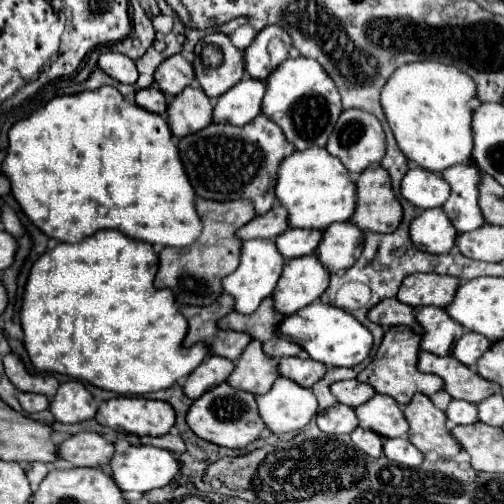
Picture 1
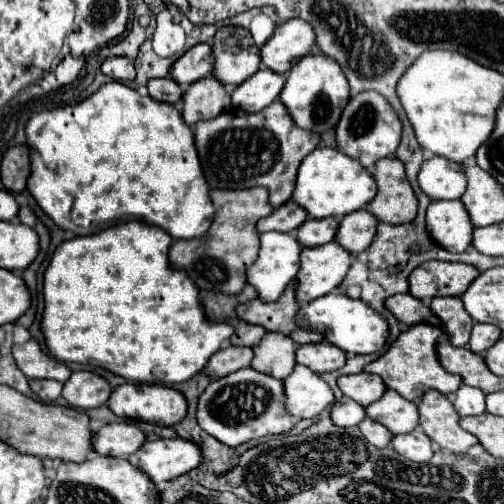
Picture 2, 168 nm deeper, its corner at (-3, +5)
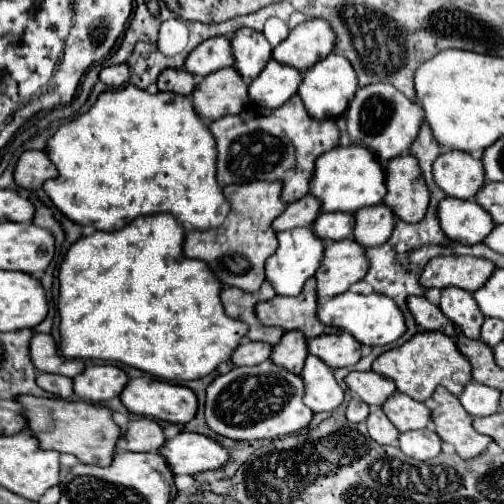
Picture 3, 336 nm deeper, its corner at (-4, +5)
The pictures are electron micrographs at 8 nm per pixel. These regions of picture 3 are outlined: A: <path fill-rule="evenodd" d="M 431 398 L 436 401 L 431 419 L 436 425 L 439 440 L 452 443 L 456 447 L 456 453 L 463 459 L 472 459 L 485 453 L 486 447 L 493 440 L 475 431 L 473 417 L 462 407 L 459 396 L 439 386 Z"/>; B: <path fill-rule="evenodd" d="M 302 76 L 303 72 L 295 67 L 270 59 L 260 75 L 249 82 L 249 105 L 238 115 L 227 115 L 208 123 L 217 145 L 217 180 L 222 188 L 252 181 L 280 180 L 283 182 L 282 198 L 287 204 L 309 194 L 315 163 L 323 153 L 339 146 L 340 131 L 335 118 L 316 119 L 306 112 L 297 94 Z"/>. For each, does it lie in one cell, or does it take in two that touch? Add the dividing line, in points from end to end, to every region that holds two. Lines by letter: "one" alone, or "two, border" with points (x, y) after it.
A: one
B: two, border (297, 94), (294, 94), (281, 106), (273, 108), (250, 103)

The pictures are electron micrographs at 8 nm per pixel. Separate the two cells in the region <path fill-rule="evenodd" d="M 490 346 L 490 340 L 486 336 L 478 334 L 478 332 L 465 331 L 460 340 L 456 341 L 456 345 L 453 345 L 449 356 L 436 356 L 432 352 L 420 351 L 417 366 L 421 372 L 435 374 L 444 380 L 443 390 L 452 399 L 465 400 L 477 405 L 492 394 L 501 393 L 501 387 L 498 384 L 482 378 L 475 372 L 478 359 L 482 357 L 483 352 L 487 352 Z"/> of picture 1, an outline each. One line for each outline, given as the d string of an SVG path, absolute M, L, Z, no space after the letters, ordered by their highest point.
M465 331L460 340L453 345L451 354L456 359L471 369L475 369L478 359L482 357L483 352L487 352L491 346L490 340L478 332Z
M420 351L418 368L421 372L435 374L444 380L443 390L452 399L480 404L492 394L501 393L501 387L479 376L475 369L461 364L454 355L436 356L432 352Z

